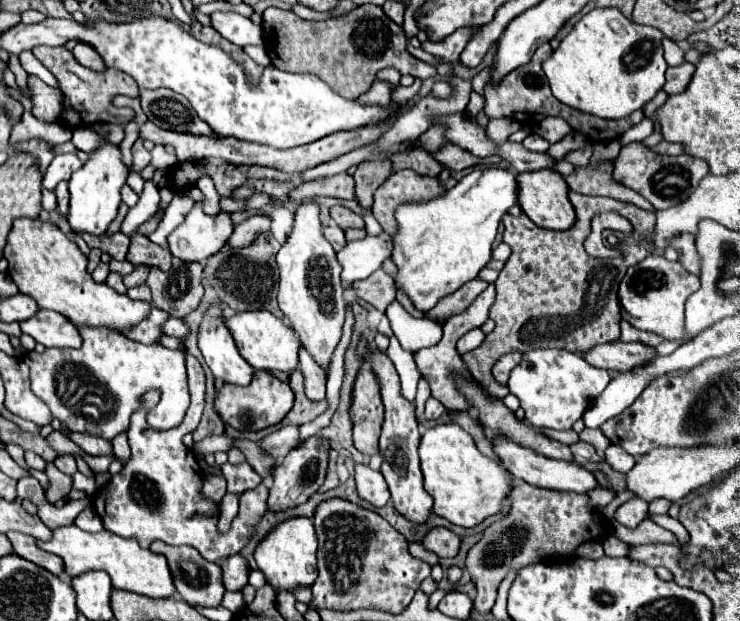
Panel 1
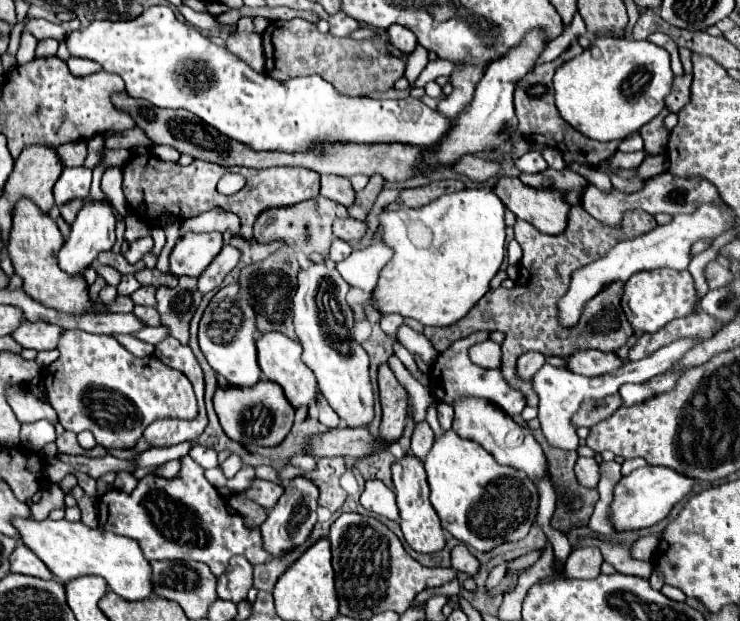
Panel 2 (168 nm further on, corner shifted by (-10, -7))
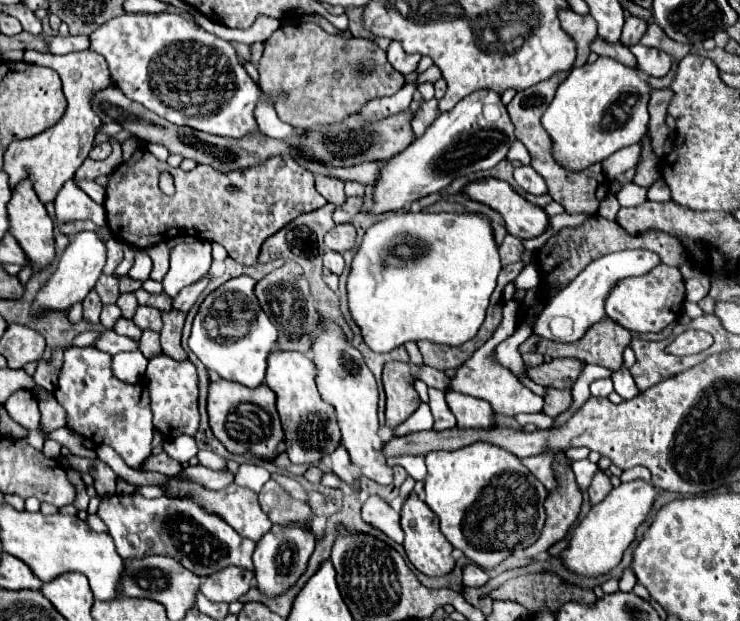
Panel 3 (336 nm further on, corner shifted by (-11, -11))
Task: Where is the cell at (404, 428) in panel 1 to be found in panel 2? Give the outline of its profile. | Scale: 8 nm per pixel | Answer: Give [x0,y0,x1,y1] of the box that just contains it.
[392,452,444,552]

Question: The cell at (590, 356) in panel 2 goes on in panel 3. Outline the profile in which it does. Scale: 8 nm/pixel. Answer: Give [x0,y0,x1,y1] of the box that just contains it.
[525,358,583,388]

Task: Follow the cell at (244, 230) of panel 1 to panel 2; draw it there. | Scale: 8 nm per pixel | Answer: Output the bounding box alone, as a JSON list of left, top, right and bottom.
[198,246,242,292]

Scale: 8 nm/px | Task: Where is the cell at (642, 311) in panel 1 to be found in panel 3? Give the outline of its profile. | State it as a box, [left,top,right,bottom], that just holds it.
[605,264,685,332]

